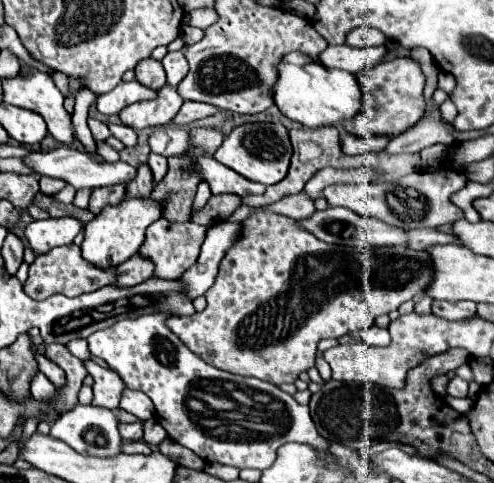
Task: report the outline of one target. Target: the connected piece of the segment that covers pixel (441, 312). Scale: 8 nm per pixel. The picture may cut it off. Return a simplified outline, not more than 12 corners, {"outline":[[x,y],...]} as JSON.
{"outline":[[433,300],[433,314],[445,320],[469,318],[473,302]]}

